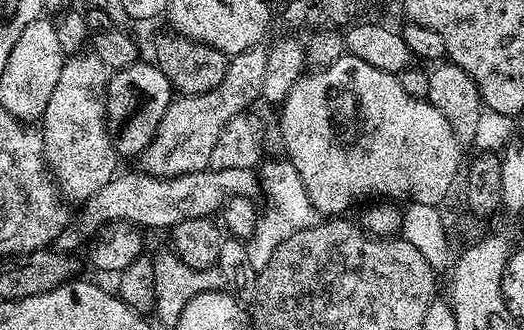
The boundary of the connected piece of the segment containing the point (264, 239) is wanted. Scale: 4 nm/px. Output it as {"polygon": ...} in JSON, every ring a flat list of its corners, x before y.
{"polygon":[[287,158,269,160,272,161,268,165,265,163,259,169,258,175,263,195,268,195,268,200,272,205,265,212,263,209,262,215,256,222,256,235,246,244,250,260,257,270,264,268,266,262,270,262,270,254,274,254,276,247,282,242,286,242,286,238,290,238,290,234,303,228,313,228,318,222,317,210,310,202,310,198,306,194,306,186,302,186,302,178,296,167,292,165,292,161]]}

